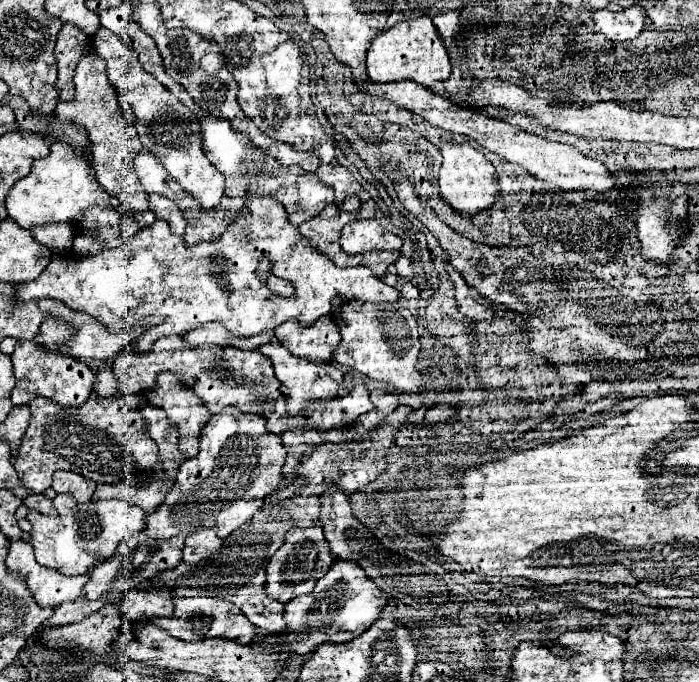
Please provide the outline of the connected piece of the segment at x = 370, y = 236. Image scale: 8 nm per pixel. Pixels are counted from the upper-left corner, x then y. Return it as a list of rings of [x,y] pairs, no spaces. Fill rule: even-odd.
[[[359,219],[345,225],[340,245],[345,253],[359,255],[373,249],[397,251],[401,249],[403,241],[397,235],[389,233],[377,219]]]

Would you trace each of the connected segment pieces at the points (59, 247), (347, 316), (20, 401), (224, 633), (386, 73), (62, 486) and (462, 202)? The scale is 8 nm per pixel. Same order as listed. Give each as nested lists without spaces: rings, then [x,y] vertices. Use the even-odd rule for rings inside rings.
[[[49,223],[31,229],[33,237],[49,247],[53,253],[65,253],[73,245],[73,225],[71,223]]]
[[[349,301],[339,305],[333,311],[333,317],[341,333],[341,343],[335,349],[333,357],[339,365],[353,367],[375,381],[385,381],[393,385],[399,391],[417,393],[417,389],[423,385],[423,377],[415,369],[419,353],[419,331],[417,321],[409,309],[399,303],[371,305]]]
[[[17,341],[11,359],[13,359],[15,377],[17,377],[17,385],[11,391],[13,405],[27,405],[35,397],[47,397],[47,399],[51,399],[63,407],[79,407],[91,395],[95,373],[85,363],[75,361],[75,357],[43,351],[33,341],[31,343],[29,341]]]
[[[175,597],[175,613],[173,617],[155,617],[149,625],[157,625],[159,629],[165,629],[171,633],[171,637],[181,639],[181,641],[203,641],[221,635],[223,639],[235,639],[243,645],[257,641],[255,625],[247,621],[247,617],[231,605],[231,601],[225,599],[213,599],[213,597]]]
[[[423,15],[413,21],[401,21],[383,35],[371,41],[367,51],[367,77],[373,83],[389,83],[389,81],[415,81],[427,89],[431,89],[439,81],[447,81],[451,75],[451,63],[447,49],[437,35],[437,29],[431,17]]]
[[[59,471],[53,473],[53,489],[57,493],[71,493],[77,501],[91,501],[93,493],[95,493],[95,481],[87,481],[83,475],[79,473],[71,473],[71,471]]]
[[[445,143],[441,145],[441,153],[443,153],[443,165],[439,177],[441,199],[465,217],[473,217],[485,209],[491,209],[499,197],[499,187],[495,167],[485,159],[485,155],[475,147],[471,147],[469,143],[463,145]]]

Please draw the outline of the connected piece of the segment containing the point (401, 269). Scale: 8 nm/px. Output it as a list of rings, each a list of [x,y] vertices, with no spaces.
[[[399,257],[399,263],[395,263],[395,269],[397,269],[397,275],[401,275],[401,277],[405,277],[405,279],[409,279],[409,281],[415,281],[411,259]]]

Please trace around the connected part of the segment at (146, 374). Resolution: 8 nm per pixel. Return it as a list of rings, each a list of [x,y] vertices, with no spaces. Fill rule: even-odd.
[[[181,335],[161,337],[143,355],[135,351],[133,345],[125,347],[113,363],[113,373],[119,381],[121,393],[131,395],[151,389],[155,385],[157,371],[167,369],[173,371],[187,387],[191,387],[213,415],[221,413],[223,407],[233,405],[243,413],[261,413],[271,433],[283,433],[285,427],[297,425],[289,423],[289,413],[283,401],[287,399],[287,387],[275,379],[271,361],[265,355],[261,355],[259,351],[241,351],[231,345],[201,345],[193,349],[181,339]]]

